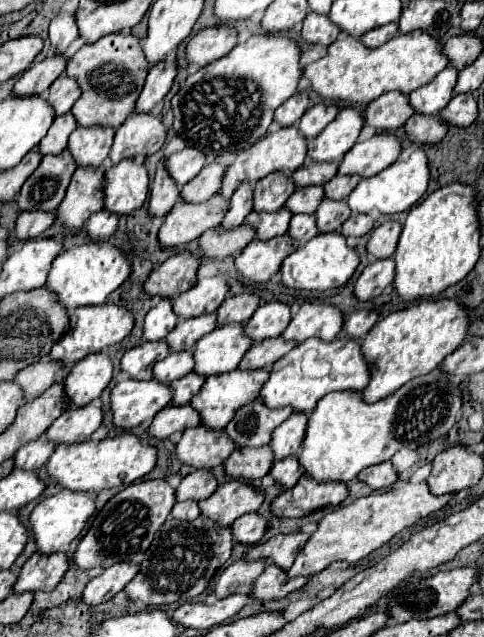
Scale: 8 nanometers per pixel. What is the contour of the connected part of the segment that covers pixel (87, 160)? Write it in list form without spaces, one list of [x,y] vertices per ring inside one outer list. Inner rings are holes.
[[[78,126],[70,136],[68,148],[76,158],[78,166],[98,166],[108,158],[114,138],[114,128],[110,126]]]

